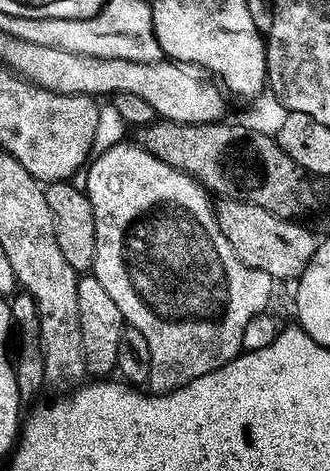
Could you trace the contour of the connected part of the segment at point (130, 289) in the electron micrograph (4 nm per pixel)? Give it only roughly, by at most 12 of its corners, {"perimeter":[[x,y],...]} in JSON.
{"perimeter":[[133,142],[88,165],[101,277],[148,391],[242,355],[275,282],[204,185]]}

